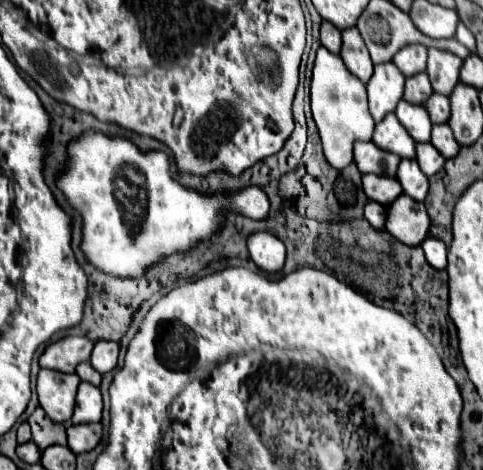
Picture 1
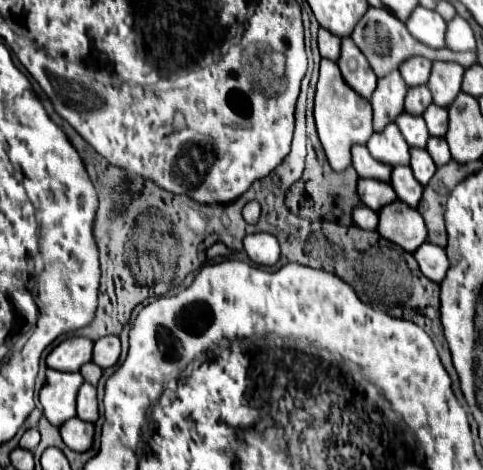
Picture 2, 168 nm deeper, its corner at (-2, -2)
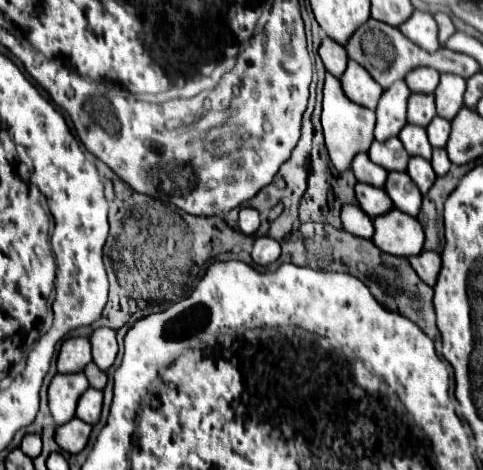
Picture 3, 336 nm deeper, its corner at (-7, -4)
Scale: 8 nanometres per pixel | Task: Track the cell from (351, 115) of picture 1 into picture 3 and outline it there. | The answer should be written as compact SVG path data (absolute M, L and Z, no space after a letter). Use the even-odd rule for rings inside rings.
M326 74L324 102L322 102L322 128L324 128L324 138L326 138L326 148L328 148L330 160L338 172L348 170L352 164L352 158L358 152L368 152L368 148L374 140L374 122L376 122L374 112L368 108L364 110L358 104L352 104L352 100L348 100L346 94L342 92L340 80Z

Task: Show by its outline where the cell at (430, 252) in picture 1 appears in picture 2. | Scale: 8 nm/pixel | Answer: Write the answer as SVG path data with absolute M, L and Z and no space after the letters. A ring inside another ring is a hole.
M425 242L417 248L417 252L413 252L413 256L417 258L419 262L419 268L421 272L433 280L433 282L441 282L445 278L445 272L449 268L449 262L447 262L447 256L445 256L445 250L437 244L431 244L431 242Z

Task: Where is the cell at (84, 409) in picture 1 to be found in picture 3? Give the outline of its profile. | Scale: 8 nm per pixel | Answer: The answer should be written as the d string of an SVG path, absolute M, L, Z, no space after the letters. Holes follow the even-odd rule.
M88 388L78 400L76 416L88 424L96 424L100 420L100 414L102 414L102 390Z

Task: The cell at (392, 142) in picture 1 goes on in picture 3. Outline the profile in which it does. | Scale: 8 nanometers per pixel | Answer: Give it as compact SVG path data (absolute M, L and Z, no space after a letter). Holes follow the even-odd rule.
M390 138L386 142L372 142L368 156L374 164L382 166L388 172L404 172L406 164L410 160L408 152L404 150L404 146L400 144L398 138Z

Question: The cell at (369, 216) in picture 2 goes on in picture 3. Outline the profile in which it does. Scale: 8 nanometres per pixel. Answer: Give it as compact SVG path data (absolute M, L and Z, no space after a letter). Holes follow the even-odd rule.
M344 204L342 228L354 236L360 236L360 238L372 238L372 232L374 232L370 216L360 212L360 206L356 206L356 204Z

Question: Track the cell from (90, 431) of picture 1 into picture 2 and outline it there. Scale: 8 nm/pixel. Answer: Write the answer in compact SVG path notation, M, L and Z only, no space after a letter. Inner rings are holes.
M71 418L59 430L61 430L63 442L75 452L87 452L93 446L95 424L91 422L83 422L81 418Z

